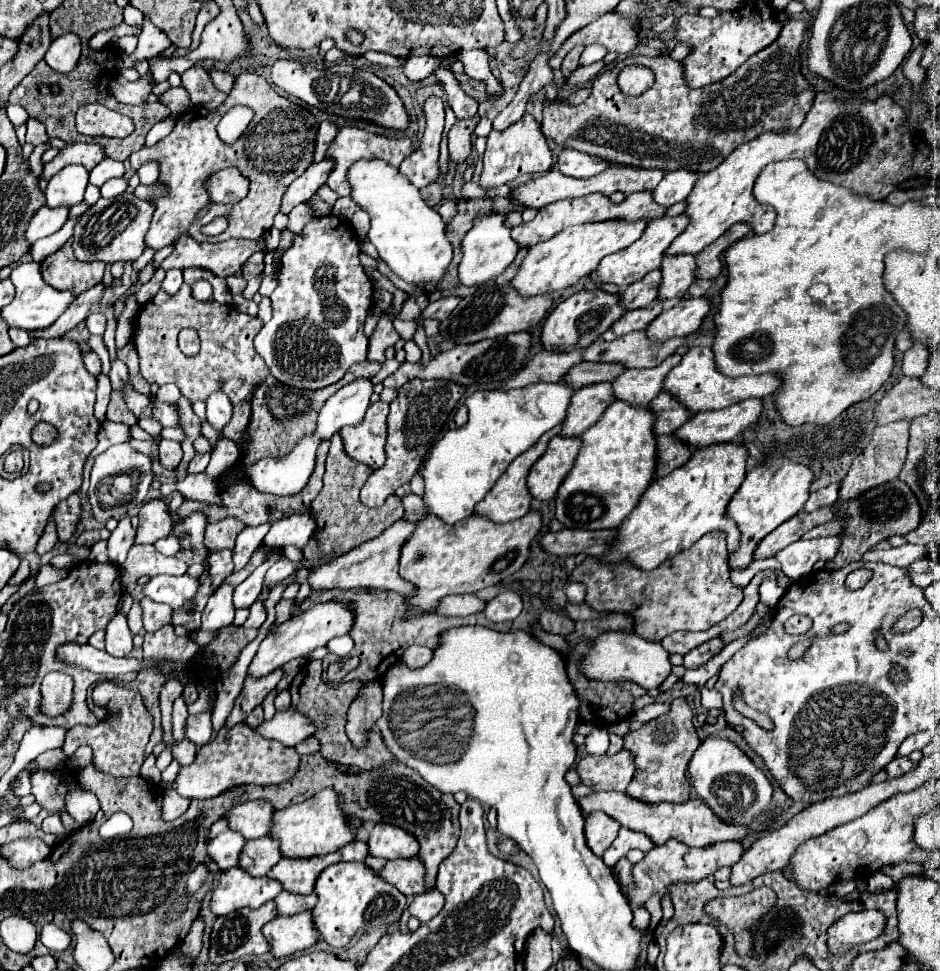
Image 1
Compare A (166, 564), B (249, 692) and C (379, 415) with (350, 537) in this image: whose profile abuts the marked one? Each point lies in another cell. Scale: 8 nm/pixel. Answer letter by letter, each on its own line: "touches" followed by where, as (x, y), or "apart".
A: apart
B: apart
C: touches (351, 457)

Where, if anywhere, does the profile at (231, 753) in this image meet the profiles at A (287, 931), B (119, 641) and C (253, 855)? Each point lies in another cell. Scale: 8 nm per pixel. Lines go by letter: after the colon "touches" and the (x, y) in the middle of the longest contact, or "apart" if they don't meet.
A: apart
B: apart
C: apart

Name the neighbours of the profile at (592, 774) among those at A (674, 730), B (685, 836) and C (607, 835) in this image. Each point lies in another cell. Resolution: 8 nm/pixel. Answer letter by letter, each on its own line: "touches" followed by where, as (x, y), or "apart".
A: touches (633, 765)
B: touches (608, 791)
C: apart

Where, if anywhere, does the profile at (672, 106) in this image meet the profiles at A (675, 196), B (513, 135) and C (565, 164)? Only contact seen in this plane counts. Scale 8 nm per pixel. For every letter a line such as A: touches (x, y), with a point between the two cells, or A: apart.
A: touches (683, 168)
B: touches (541, 131)
C: touches (588, 154)

